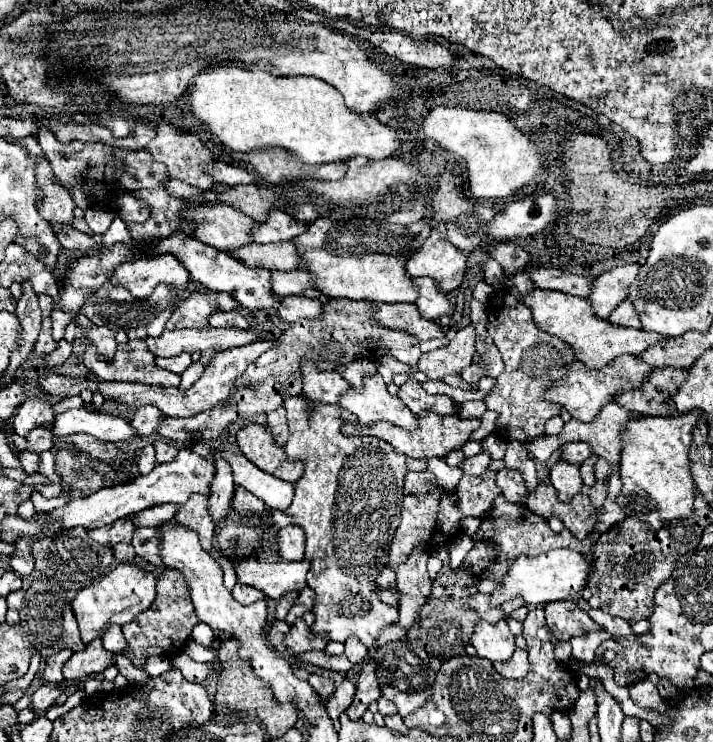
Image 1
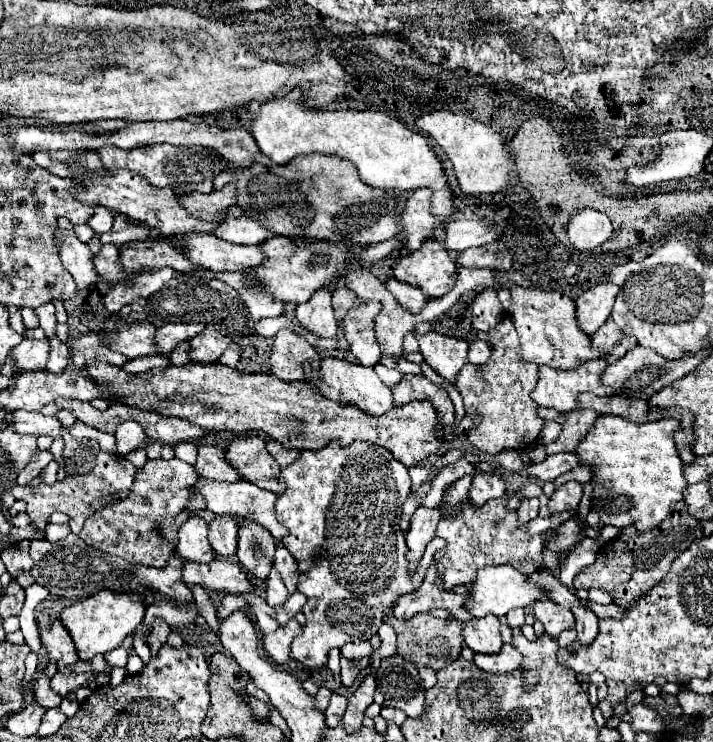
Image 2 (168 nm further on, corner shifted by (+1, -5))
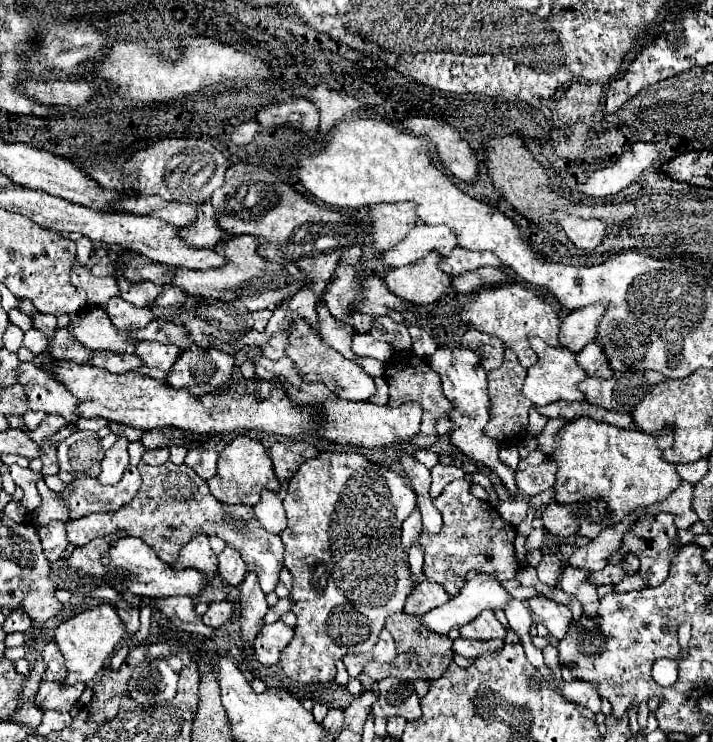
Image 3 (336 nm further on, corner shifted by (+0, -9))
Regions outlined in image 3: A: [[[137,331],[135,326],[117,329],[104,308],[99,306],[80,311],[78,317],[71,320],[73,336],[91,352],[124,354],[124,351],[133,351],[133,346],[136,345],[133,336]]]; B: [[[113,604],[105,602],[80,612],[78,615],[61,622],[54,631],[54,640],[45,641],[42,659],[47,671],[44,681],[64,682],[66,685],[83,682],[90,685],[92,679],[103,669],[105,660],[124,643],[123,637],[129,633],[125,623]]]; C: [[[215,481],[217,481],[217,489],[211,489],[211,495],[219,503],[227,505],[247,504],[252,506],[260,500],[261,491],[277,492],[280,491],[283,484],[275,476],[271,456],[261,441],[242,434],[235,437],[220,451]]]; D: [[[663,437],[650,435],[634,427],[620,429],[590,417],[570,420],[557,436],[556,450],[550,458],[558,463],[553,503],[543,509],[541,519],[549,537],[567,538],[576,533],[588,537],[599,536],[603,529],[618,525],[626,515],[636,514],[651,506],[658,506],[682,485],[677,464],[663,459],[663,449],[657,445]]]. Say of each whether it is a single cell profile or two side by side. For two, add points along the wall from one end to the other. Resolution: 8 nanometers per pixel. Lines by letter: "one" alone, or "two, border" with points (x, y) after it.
A: one
B: two, border (54, 639), (66, 667), (64, 681)
C: one
D: two, border (554, 501), (565, 502), (572, 507), (571, 513), (578, 522), (578, 532)

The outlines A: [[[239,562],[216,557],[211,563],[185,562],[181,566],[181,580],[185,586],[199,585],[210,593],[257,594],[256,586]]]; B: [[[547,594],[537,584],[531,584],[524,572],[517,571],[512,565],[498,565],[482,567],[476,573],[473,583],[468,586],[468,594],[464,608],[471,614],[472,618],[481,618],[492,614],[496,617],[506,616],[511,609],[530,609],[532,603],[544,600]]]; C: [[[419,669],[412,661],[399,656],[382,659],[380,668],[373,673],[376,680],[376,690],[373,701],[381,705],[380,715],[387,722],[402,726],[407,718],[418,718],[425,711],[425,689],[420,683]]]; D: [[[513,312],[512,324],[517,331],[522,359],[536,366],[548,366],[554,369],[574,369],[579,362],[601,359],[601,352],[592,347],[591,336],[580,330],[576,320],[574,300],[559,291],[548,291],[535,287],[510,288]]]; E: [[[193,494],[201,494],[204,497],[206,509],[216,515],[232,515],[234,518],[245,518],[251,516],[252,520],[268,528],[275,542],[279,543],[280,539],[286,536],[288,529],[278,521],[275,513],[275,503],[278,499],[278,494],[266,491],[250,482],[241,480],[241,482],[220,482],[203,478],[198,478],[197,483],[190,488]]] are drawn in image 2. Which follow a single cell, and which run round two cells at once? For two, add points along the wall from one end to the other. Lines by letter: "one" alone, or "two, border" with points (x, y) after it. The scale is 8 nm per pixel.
A: one
B: one
C: two, border (382, 708), (399, 708), (407, 717)
D: one
E: one

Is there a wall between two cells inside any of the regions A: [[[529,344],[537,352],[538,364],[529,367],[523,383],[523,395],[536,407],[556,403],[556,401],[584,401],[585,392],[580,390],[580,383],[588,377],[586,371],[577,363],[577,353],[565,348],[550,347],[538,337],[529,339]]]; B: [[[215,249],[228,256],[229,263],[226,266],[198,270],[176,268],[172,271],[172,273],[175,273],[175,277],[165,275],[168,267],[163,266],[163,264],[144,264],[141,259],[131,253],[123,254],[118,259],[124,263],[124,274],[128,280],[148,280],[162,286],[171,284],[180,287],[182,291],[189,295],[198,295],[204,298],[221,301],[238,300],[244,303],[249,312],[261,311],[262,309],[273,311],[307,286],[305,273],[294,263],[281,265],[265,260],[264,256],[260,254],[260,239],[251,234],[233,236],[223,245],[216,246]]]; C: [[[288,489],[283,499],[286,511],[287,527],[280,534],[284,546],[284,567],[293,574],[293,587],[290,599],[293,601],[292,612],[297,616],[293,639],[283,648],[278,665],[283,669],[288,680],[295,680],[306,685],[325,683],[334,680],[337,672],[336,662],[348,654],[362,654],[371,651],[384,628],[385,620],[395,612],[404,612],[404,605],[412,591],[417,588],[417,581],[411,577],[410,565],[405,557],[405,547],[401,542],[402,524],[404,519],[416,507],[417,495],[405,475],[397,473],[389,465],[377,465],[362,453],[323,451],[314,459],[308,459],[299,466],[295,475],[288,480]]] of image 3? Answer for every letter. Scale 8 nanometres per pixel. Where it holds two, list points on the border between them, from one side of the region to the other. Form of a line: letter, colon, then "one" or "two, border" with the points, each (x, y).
A: one
B: one
C: one

